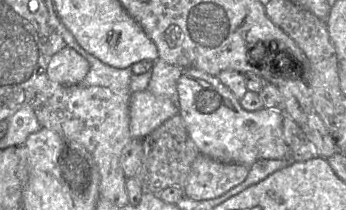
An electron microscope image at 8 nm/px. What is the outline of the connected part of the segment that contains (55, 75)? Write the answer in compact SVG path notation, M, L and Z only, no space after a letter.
M65 46L49 59L46 74L58 84L75 85L85 78L88 70L88 61L74 49Z

